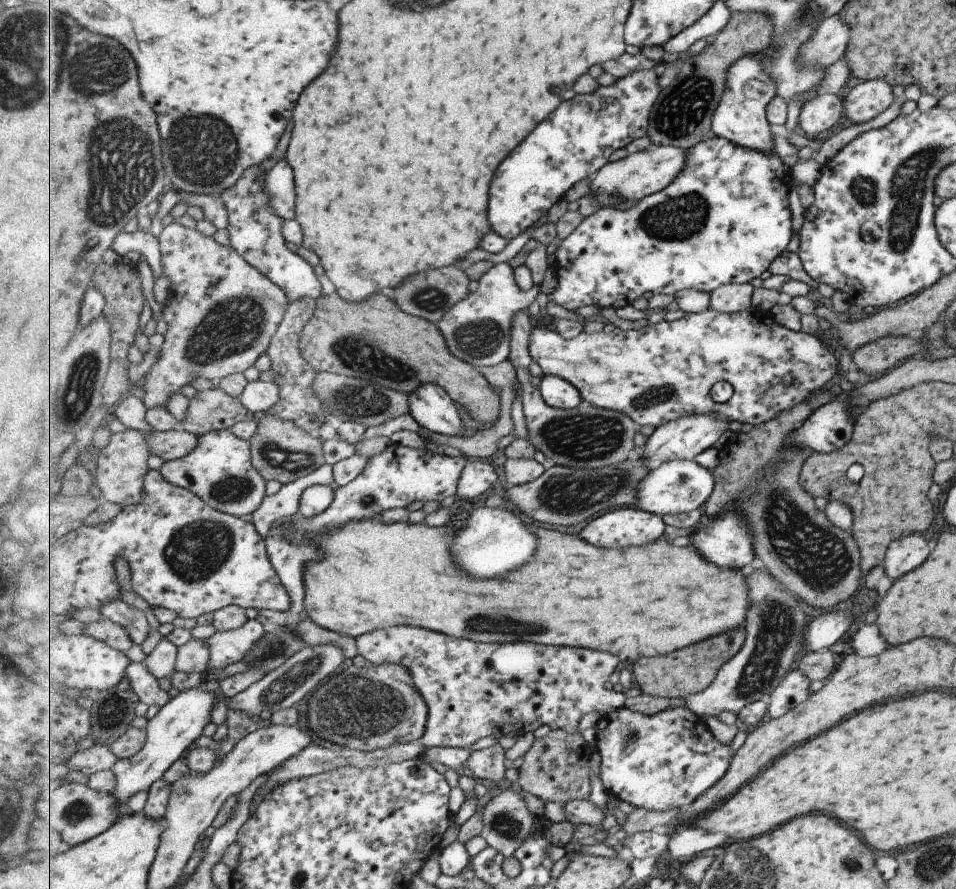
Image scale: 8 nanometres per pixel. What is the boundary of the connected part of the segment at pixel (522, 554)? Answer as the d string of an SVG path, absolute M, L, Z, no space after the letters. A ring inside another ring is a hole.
M477 505L476 510L457 528L459 536L453 546L453 556L471 574L493 578L525 564L537 552L538 536L535 528L527 528L513 512Z

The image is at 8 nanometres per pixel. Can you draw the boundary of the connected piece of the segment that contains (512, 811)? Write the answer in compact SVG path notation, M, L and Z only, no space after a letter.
M501 786L495 798L485 806L483 835L489 847L496 848L507 858L514 856L522 844L532 836L535 819L529 812L523 794Z

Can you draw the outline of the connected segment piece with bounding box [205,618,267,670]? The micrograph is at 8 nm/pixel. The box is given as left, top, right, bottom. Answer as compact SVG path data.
M257 618L232 631L216 631L205 640L210 648L209 667L221 670L232 662L245 660L250 648L261 641L266 631L266 626Z

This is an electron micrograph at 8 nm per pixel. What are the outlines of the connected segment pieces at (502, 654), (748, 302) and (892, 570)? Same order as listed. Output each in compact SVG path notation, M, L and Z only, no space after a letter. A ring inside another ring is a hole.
M411 625L379 629L365 633L357 640L358 654L363 656L368 664L396 664L410 670L414 683L430 709L426 733L420 740L429 748L473 749L482 739L491 743L511 732L518 735L527 734L529 730L537 730L543 724L547 724L551 729L577 733L583 716L591 712L612 713L623 708L627 702L624 694L607 690L605 686L609 678L623 665L623 660L617 655L605 651L546 645L533 641L480 643Z
M753 282L721 285L712 292L712 308L722 313L738 313L753 306L753 295Z
M913 533L890 542L881 565L892 581L917 568L927 558L929 546L925 538L923 534Z

